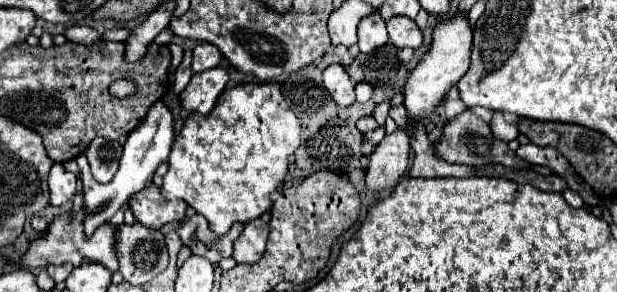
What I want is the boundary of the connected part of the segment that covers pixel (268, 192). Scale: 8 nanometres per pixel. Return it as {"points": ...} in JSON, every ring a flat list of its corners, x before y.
{"points":[[244,83,230,87,208,115,190,113,184,121,168,157,162,197,186,201,194,211,206,217,216,235,226,235,232,223,250,223,272,209,272,195,278,191,288,173,288,157,298,149,300,133,300,120,284,103,278,83]]}

